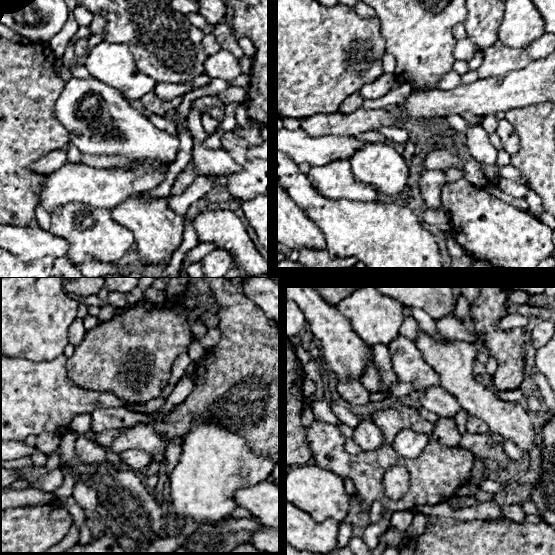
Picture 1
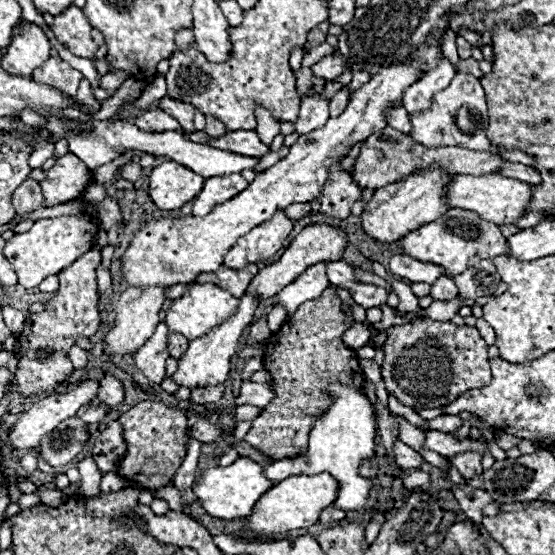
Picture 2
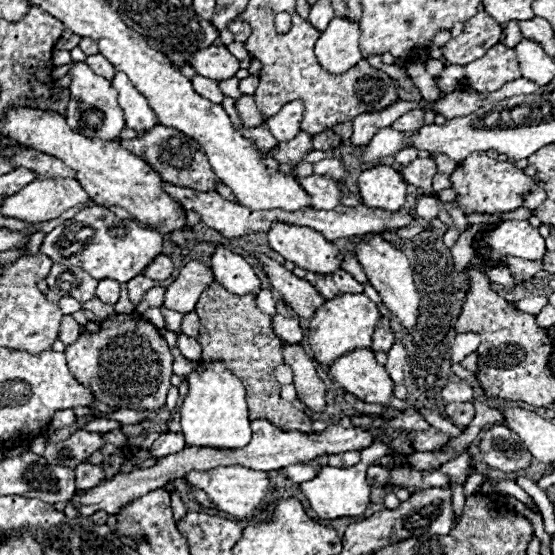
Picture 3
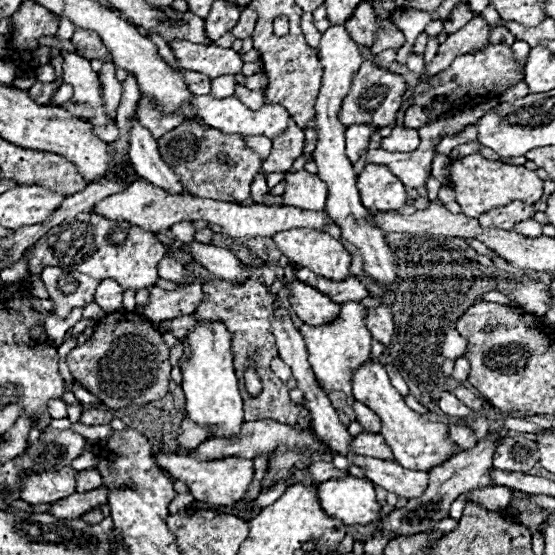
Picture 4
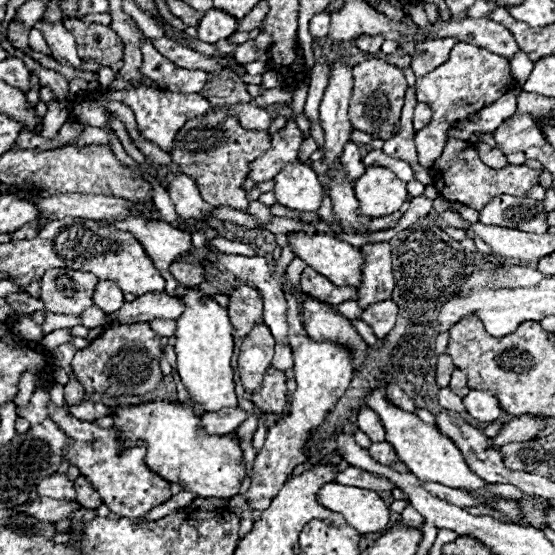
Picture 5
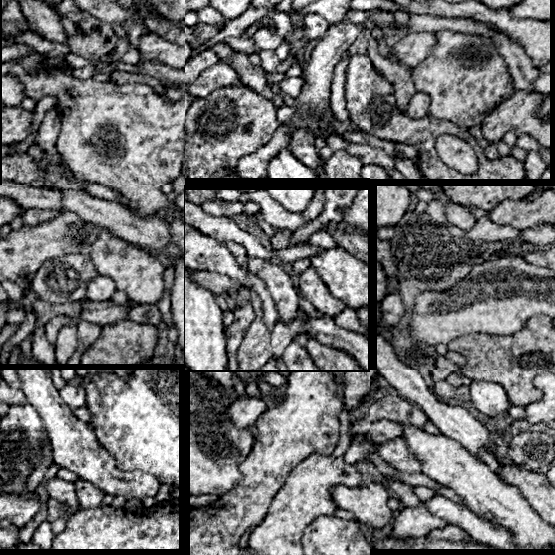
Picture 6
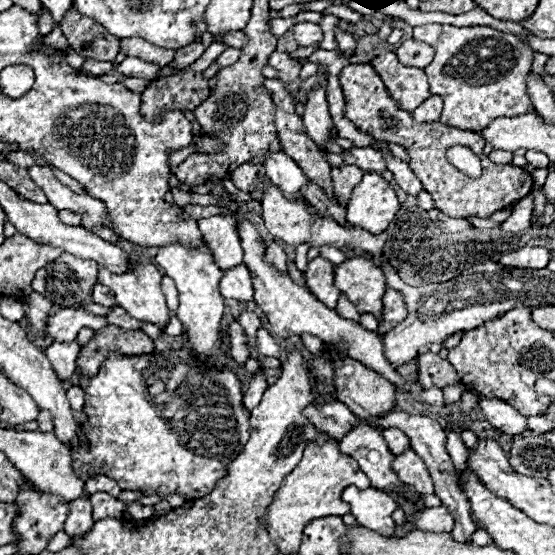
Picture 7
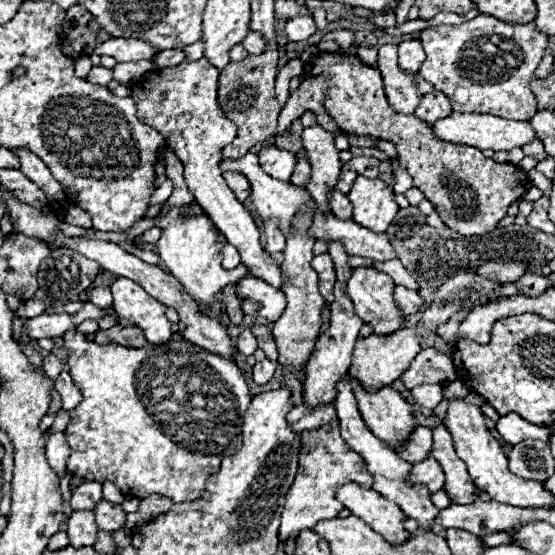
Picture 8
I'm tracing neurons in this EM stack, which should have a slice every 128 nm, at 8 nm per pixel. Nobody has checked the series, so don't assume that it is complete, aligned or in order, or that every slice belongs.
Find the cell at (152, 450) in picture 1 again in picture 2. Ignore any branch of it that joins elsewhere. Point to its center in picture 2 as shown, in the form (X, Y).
(446, 446)

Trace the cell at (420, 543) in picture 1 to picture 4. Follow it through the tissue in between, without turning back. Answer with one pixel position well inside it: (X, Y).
(488, 545)

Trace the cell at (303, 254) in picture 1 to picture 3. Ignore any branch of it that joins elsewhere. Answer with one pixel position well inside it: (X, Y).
(330, 287)

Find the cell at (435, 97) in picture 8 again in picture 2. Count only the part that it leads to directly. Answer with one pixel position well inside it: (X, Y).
(158, 122)

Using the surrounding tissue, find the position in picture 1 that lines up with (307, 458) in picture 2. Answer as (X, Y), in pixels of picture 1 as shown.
(248, 455)

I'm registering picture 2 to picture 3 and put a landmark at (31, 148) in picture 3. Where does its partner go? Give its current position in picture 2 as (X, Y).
(523, 148)

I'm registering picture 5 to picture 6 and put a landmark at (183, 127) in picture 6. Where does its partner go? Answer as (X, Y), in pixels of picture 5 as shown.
(182, 127)

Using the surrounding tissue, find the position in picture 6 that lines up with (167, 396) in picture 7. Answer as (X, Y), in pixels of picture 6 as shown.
(160, 390)

